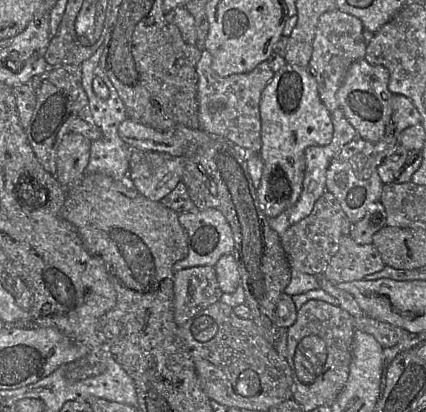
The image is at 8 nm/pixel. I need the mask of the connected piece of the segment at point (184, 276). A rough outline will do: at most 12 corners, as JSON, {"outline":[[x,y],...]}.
{"outline":[[197,266],[173,277],[174,321],[220,300],[215,268]]}

